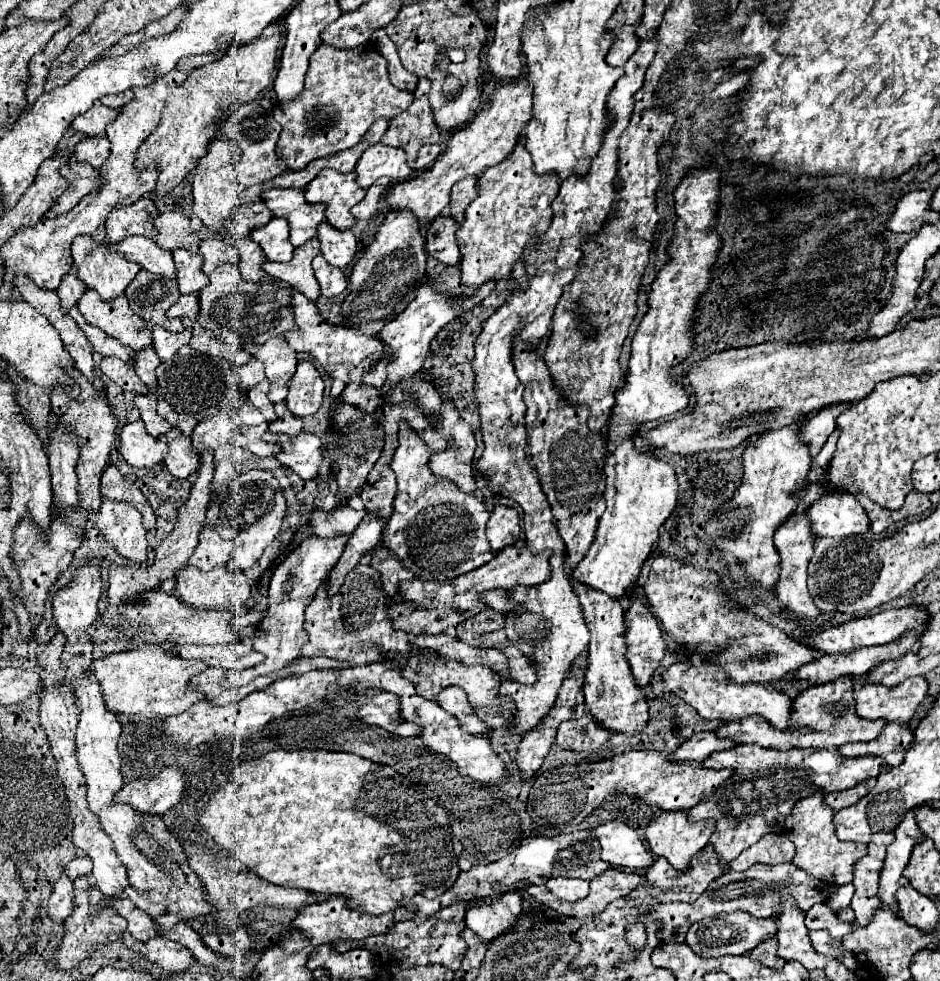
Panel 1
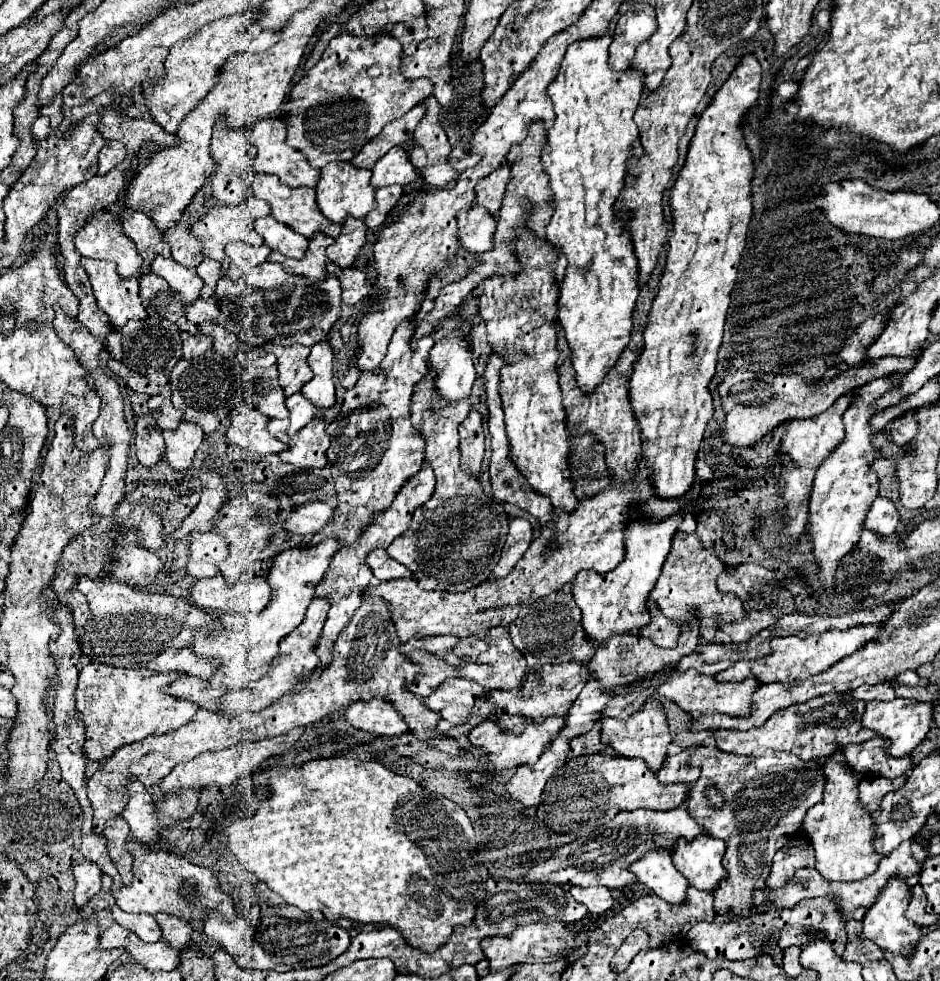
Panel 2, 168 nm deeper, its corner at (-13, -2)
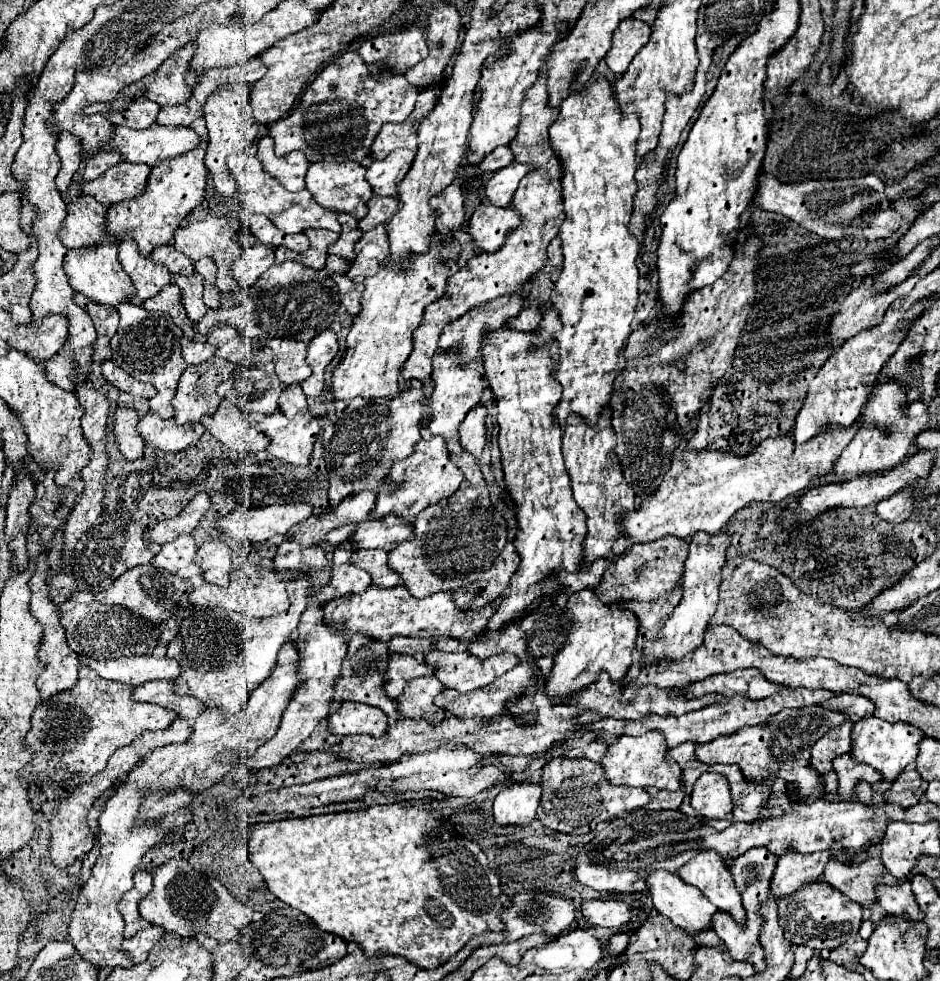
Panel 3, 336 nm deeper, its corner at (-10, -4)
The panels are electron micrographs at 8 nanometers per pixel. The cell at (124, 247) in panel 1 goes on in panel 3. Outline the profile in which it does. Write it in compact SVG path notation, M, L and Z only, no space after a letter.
M197 273L191 275L191 277L171 275L171 283L175 283L181 289L181 305L185 307L187 317L193 323L197 323L207 311L203 299L201 299L201 295L203 295L203 277L199 277Z

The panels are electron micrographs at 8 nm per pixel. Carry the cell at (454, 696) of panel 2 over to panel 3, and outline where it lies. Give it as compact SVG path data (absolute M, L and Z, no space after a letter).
M419 677L407 685L407 693L403 697L397 697L399 701L399 713L403 717L415 717L423 719L429 717L435 721L437 717L445 717L445 711L435 707L433 699L443 693L447 687L437 677Z

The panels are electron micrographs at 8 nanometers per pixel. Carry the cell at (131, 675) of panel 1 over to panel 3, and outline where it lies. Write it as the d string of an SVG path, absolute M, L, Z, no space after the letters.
M81 667L79 681L71 689L71 693L55 695L49 705L47 703L39 705L35 711L35 717L31 717L31 729L25 737L25 741L27 741L27 747L35 753L35 757L31 759L27 769L23 769L23 777L27 777L27 781L43 781L43 779L61 781L75 773L95 775L105 769L107 759L115 753L115 749L133 743L143 731L167 729L171 725L171 721L175 721L175 717L177 717L175 711L167 711L155 703L133 701L133 687L115 683L115 681L107 681L107 679L99 677L93 669Z

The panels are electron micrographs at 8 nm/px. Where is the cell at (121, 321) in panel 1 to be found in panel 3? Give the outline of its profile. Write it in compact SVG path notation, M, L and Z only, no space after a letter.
M117 243L115 245L101 245L99 249L83 249L75 251L69 249L65 255L65 273L71 281L71 287L89 297L91 301L105 305L105 307L117 307L119 303L131 301L135 295L135 285L131 277L123 271L119 259L117 259Z

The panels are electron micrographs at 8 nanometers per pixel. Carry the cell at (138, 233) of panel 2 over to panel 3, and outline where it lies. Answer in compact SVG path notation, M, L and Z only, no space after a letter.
M123 239L119 243L119 261L125 273L131 275L131 281L135 283L137 293L133 297L133 303L153 297L155 293L159 293L161 287L169 283L169 277L171 277L169 269L141 255L133 239Z

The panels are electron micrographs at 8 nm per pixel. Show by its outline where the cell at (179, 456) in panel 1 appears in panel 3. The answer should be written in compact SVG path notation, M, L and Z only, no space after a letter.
M147 413L139 421L143 439L165 453L183 451L195 445L203 431L203 425L177 425L173 419L159 419L155 413Z

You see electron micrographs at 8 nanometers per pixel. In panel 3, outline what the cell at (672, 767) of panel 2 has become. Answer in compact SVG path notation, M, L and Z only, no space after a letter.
M683 781L679 783L679 791L669 791L669 789L665 789L665 791L657 791L657 789L647 789L649 793L651 793L651 803L653 805L647 805L647 809L677 809L679 805L681 805L681 801L683 801Z

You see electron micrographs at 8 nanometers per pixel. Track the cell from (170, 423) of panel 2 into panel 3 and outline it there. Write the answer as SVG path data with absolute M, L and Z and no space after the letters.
M123 303L117 307L117 311L121 315L121 321L115 337L111 339L113 363L123 367L125 371L131 371L133 377L151 377L149 383L157 389L157 395L149 399L151 411L163 419L175 417L171 399L175 397L177 381L183 369L187 367L187 363L181 357L181 343L179 343L183 331L175 327L169 319L165 319L161 313L149 313L133 303Z

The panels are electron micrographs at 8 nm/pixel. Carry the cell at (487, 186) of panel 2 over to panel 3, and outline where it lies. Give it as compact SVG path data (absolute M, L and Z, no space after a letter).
M515 161L511 165L495 171L493 177L489 177L485 181L487 201L497 207L507 207L511 203L515 189L519 187L519 181L527 175L527 171L531 171L531 165L521 165Z

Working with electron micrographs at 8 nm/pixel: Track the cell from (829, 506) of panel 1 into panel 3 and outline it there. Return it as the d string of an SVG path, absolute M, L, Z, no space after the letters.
M909 487L907 491L901 491L889 499L883 499L875 505L875 511L881 519L897 525L901 521L905 521L909 517L909 513L915 509L915 501L917 501L917 493L913 491L913 487Z

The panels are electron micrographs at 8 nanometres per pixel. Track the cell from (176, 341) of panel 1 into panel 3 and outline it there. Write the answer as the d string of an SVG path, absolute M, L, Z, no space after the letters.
M183 339L181 347L183 347L185 363L203 363L215 353L215 345L193 341L193 339Z

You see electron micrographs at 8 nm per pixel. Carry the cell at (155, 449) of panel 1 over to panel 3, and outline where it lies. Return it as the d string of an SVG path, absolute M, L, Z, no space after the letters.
M119 407L115 413L115 441L119 445L119 451L127 459L139 459L143 457L145 441L137 431L139 415L135 409Z

